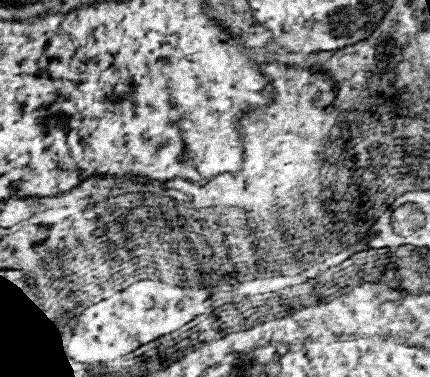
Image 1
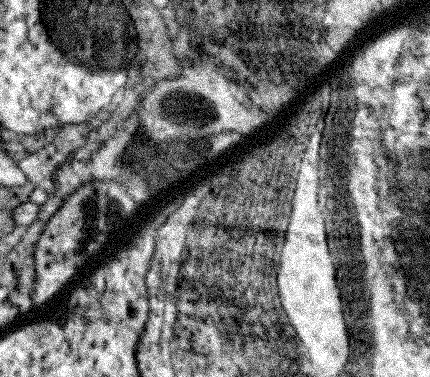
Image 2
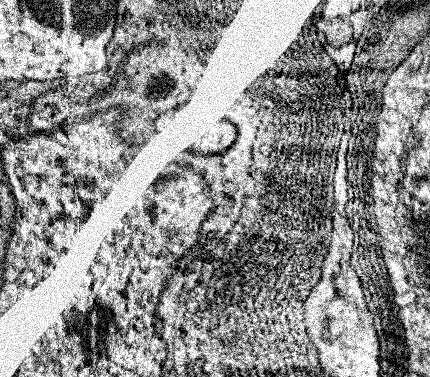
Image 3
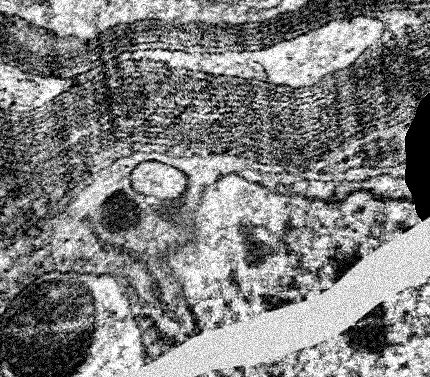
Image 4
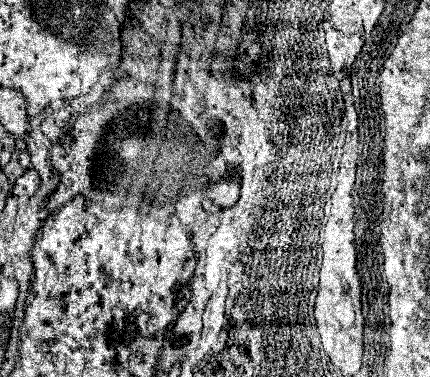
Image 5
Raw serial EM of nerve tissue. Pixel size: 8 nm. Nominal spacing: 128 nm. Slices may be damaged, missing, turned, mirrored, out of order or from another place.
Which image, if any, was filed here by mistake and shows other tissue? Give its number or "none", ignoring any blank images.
none

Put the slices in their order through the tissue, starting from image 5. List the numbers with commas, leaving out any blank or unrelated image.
5, 2, 4, 3, 1

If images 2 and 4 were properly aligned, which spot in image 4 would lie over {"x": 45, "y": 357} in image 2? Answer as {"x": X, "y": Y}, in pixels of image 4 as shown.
{"x": 419, "y": 343}

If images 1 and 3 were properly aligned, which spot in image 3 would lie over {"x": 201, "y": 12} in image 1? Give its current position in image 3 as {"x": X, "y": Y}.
{"x": 33, "y": 121}

